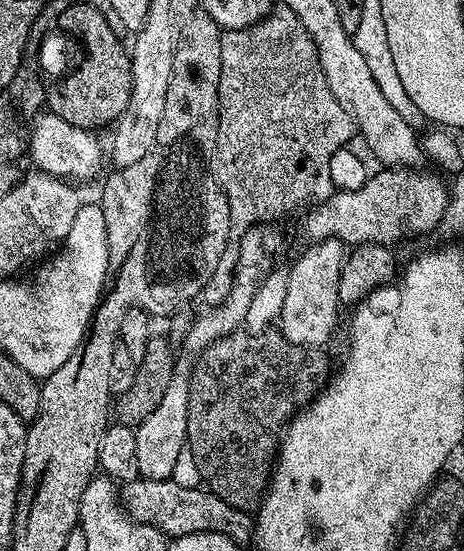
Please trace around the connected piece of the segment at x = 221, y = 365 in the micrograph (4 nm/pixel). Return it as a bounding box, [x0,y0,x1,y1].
[187,336,323,511]

